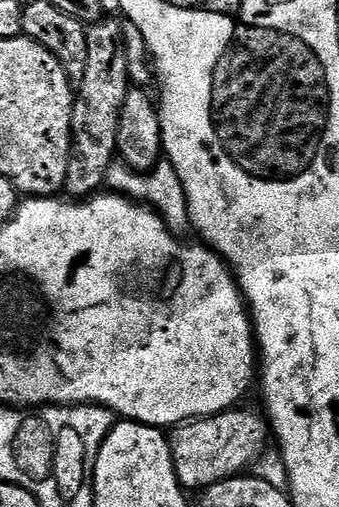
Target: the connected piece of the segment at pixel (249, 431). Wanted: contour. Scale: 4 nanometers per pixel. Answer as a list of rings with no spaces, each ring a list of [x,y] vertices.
[[[234,407],[226,413],[216,413],[211,417],[199,417],[196,421],[186,421],[176,426],[168,434],[171,455],[175,463],[177,478],[186,490],[200,491],[211,487],[228,477],[244,474],[245,469],[254,464],[266,452],[271,441],[271,429],[260,412],[248,413],[242,407]]]

